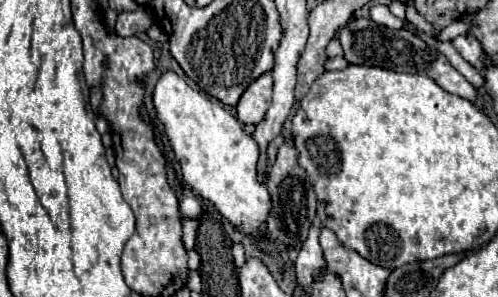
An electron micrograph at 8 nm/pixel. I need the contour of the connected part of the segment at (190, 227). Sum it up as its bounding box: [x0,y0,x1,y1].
[183,220,197,250]

